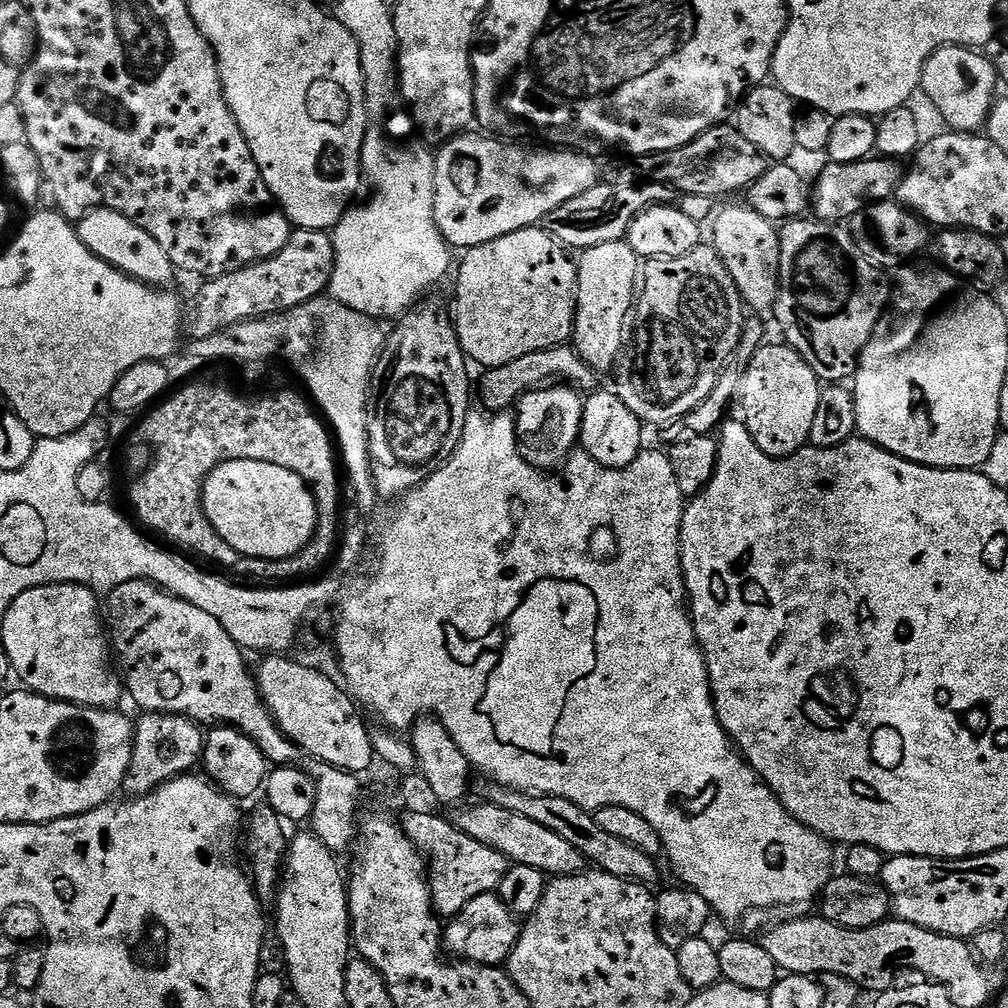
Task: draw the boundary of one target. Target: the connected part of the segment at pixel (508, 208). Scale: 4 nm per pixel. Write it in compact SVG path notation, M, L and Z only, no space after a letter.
M461 134L449 140L435 153L436 181L434 182L434 222L448 245L456 250L467 250L494 242L514 230L531 228L547 221L548 215L562 202L586 194L602 176L602 168L591 155L575 150L519 148L519 143L505 142L488 134Z

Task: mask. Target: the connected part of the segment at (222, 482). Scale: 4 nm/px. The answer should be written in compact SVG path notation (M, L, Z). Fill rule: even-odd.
M231 460L230 462L222 462L218 467L209 472L206 482L204 483L204 516L209 519L218 534L222 536L234 548L240 552L241 557L248 558L253 556L256 562L265 560L285 560L294 554L301 552L303 548L312 541L312 537L316 535L316 499L312 497L312 489L308 487L308 483L302 478L298 478L298 474L294 474L294 470L285 470L282 466L274 466L270 462L250 462L249 460Z

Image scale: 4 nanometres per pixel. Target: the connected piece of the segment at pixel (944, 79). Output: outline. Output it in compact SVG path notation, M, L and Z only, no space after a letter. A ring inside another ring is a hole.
M957 44L940 48L929 58L922 70L920 88L936 107L937 114L948 123L945 125L954 132L979 133L987 125L992 105L998 99L997 74L983 51L959 48Z

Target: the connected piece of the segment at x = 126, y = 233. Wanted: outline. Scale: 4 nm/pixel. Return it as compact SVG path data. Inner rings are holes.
M95 208L93 212L87 212L75 225L76 233L82 238L82 242L98 258L102 258L110 266L118 271L125 272L127 276L133 276L135 280L141 280L143 284L153 286L168 286L175 276L177 269L173 268L166 250L146 234L130 218L118 214L114 210Z

